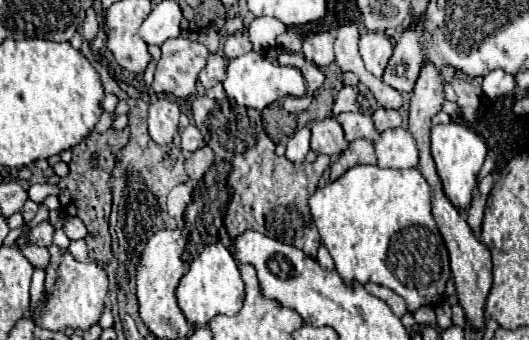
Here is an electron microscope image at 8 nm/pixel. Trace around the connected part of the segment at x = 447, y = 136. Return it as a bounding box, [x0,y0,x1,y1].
[432,123,488,209]

